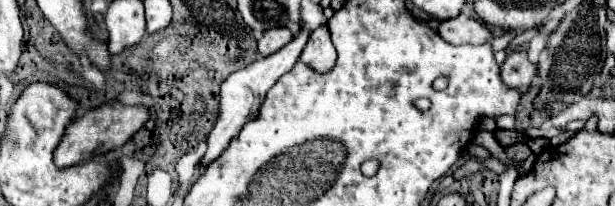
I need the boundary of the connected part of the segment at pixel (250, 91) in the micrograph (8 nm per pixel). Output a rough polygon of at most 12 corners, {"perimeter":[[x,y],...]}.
{"perimeter":[[302,23],[288,45],[222,83],[202,165],[258,115],[266,93],[306,47]]}

